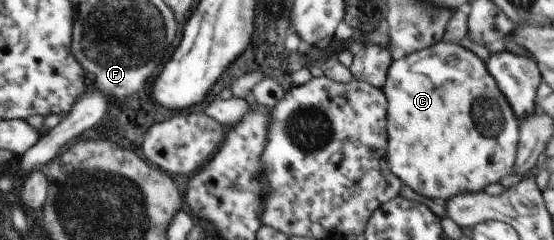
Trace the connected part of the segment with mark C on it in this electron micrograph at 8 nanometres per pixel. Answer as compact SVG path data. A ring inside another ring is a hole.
M439 42L421 51L411 53L399 60L393 60L389 66L383 93L388 101L387 108L387 159L390 170L402 181L402 185L411 187L418 195L433 199L435 202L445 203L451 197L462 193L483 192L488 185L500 182L504 177L511 174L515 167L517 147L520 139L520 120L511 111L511 105L503 97L501 89L497 87L495 79L491 77L486 68L486 62L481 60L471 50L464 48L461 44Z

